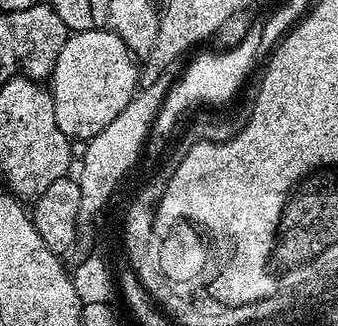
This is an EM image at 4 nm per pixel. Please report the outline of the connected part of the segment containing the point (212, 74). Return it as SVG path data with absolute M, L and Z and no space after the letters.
M264 16L255 18L243 39L233 49L215 56L211 52L205 51L199 55L194 54L188 60L190 63L182 77L180 75L170 87L169 92L166 93L165 103L167 107L165 107L163 115L157 118L152 125L155 128L155 134L153 134L153 141L151 141L151 155L157 155L161 151L161 135L173 135L177 131L176 127L181 115L189 110L192 112L198 107L219 107L222 106L221 103L229 100L232 102L238 96L249 79L247 77L253 67L255 57L262 43L265 42L265 20Z

